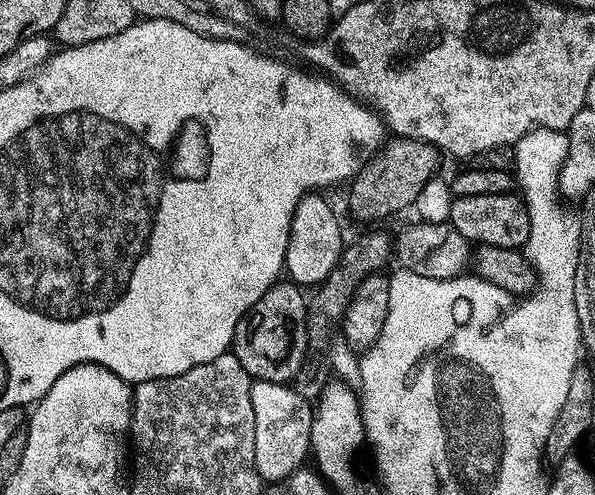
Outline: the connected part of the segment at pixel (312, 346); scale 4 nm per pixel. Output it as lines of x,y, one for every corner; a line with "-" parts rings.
368,229
365,235
360,235
356,240
349,242
344,252
338,257
338,265
330,269
330,277
322,281
307,296
308,312
306,313
306,337
308,348
302,369
298,369
294,386
297,393
309,401
319,400
320,394
333,382
332,346
338,338
338,328
344,322
344,314
354,297
354,293
362,281
371,275
379,275
385,270
384,266
394,259
394,239
380,229

